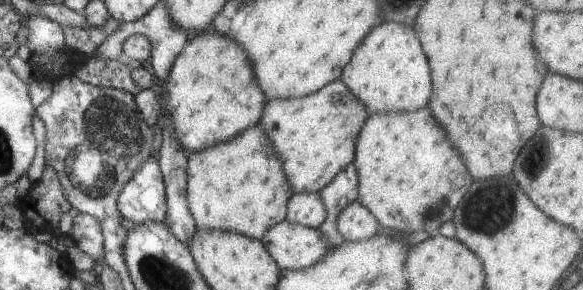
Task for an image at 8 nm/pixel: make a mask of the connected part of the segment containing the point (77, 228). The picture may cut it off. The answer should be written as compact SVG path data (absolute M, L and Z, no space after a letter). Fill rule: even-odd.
M79 213L72 218L72 229L69 236L74 241L74 246L85 253L92 260L102 258L103 236L98 220L84 213Z

